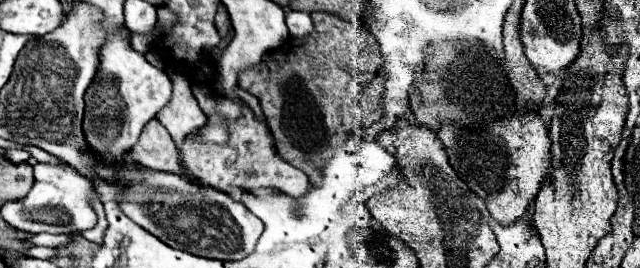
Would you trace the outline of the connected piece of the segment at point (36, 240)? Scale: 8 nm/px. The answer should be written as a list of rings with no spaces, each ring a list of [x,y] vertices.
[[[36,234],[32,236],[32,242],[34,246],[50,246],[50,248],[56,248],[60,244],[66,244],[70,242],[70,236],[52,236],[52,234]]]

